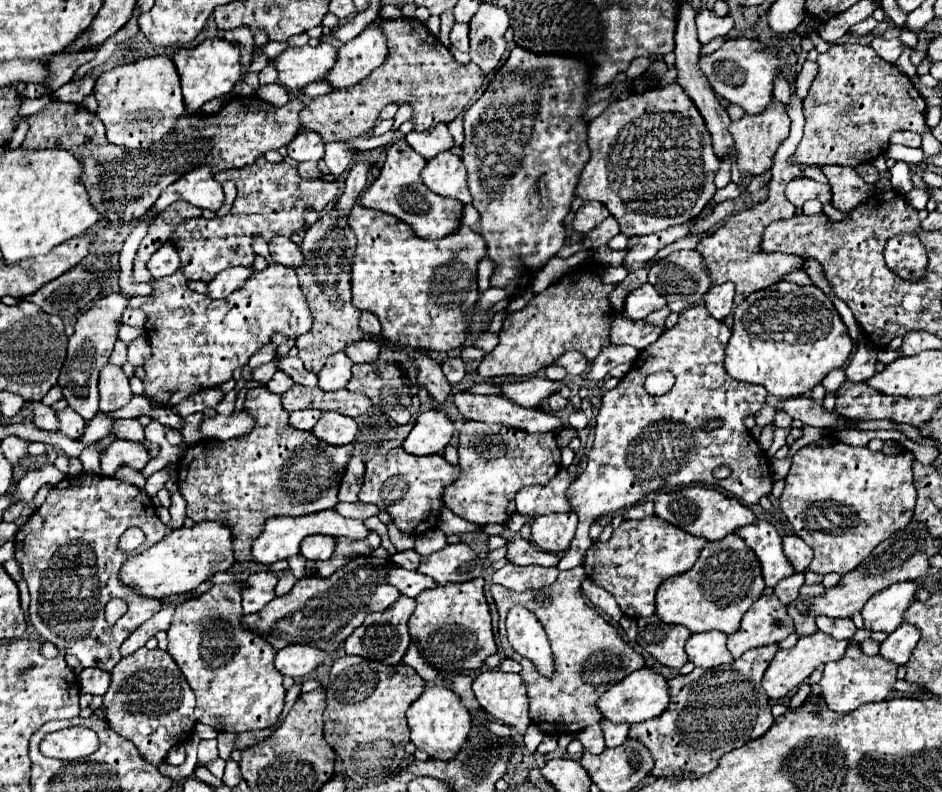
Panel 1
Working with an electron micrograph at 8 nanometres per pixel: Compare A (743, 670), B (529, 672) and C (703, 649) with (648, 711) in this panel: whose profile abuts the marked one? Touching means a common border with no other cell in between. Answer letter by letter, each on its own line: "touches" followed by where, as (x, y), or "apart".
A: touches (662, 712)
B: touches (610, 688)
C: apart

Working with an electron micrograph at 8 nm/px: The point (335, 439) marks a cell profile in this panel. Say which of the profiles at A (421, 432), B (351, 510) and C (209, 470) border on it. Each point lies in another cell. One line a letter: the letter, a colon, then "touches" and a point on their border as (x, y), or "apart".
A: apart
B: apart
C: touches (328, 444)

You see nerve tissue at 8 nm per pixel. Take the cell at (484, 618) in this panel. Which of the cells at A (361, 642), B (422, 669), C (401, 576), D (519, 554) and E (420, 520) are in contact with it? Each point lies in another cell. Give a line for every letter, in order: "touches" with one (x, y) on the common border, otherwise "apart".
A: touches (408, 620)
B: touches (424, 660)
C: touches (424, 590)
D: apart
E: apart

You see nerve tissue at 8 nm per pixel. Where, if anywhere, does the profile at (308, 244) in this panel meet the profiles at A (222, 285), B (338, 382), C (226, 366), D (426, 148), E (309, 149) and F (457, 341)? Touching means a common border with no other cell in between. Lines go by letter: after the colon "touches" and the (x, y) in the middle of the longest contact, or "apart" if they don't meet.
A: apart
B: touches (327, 357)
C: touches (307, 304)
D: apart
E: apart
F: touches (351, 265)

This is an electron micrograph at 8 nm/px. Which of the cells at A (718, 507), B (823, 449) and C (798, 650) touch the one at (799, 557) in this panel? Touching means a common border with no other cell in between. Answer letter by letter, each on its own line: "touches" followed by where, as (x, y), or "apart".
A: apart
B: touches (807, 545)
C: apart

